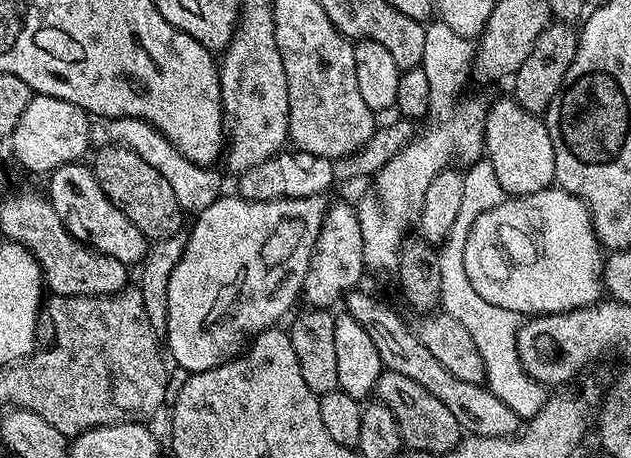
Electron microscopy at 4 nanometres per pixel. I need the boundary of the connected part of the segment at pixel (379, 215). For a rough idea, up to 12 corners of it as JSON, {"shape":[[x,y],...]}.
{"shape":[[425,28],[426,127],[356,204],[365,266],[400,265],[427,185],[477,162],[486,104],[461,99],[474,44]]}

